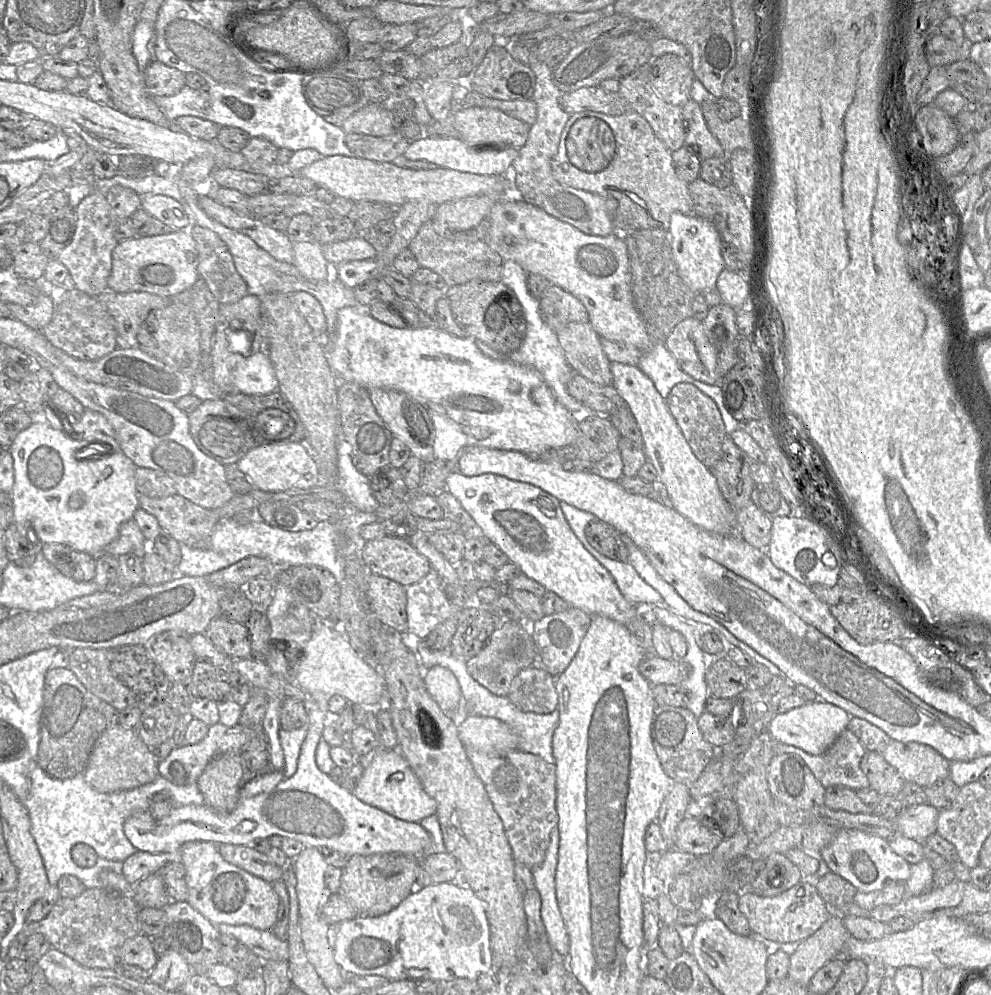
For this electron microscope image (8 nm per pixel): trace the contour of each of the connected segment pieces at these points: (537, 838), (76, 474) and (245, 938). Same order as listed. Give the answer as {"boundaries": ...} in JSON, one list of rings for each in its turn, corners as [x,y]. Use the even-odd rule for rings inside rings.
{"boundaries":[[[[467,747],[465,750],[503,824],[515,862],[525,864],[532,872],[533,867],[543,862],[550,832],[558,825],[555,765],[519,749],[500,756]]],[[[36,420],[28,429],[22,431],[21,433],[19,433],[17,435],[17,437],[15,438],[13,444],[11,445],[11,447],[9,448],[9,453],[12,455],[13,457],[13,461],[14,461],[14,486],[11,492],[11,498],[12,498],[12,502],[13,502],[13,510],[14,510],[14,523],[17,526],[17,528],[19,529],[19,531],[21,533],[26,533],[27,535],[32,535],[32,537],[37,540],[38,542],[40,542],[41,544],[48,544],[48,543],[61,543],[64,544],[66,546],[71,547],[74,550],[80,551],[80,552],[84,552],[87,553],[95,558],[97,558],[97,556],[104,554],[105,553],[105,548],[112,542],[114,541],[119,534],[119,529],[122,523],[131,520],[134,516],[135,511],[139,508],[139,501],[138,501],[138,492],[136,489],[136,484],[135,484],[135,470],[136,470],[136,466],[135,464],[122,452],[122,450],[115,450],[112,451],[111,453],[109,453],[107,456],[104,455],[103,450],[99,450],[96,448],[93,448],[92,446],[94,445],[100,445],[100,444],[94,444],[94,443],[89,443],[88,441],[85,440],[75,440],[72,439],[70,437],[68,437],[65,433],[63,433],[60,430],[56,430],[53,429],[49,424],[46,423],[46,421],[40,421],[40,420]]],[[[218,924],[216,928],[220,934],[233,936],[245,944],[263,962],[288,961],[288,942],[277,938],[272,930],[260,930],[249,925],[232,924]]]]}

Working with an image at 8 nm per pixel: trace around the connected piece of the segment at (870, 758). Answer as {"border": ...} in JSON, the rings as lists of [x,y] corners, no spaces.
{"border":[[[866,751],[860,761],[860,768],[870,787],[881,796],[900,793],[906,783],[897,770],[884,759],[881,752]]]}

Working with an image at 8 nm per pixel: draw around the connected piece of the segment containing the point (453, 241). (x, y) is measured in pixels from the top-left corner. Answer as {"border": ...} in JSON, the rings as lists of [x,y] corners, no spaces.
{"border":[[[432,220],[425,223],[408,249],[415,256],[421,268],[428,268],[439,274],[448,287],[470,281],[501,281],[504,259],[480,238],[447,238],[440,235]]]}

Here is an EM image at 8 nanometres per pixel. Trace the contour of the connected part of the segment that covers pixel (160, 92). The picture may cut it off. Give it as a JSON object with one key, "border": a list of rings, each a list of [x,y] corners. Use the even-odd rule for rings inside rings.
{"border":[[[153,60],[145,71],[145,85],[152,97],[173,96],[186,85],[186,74]]]}

